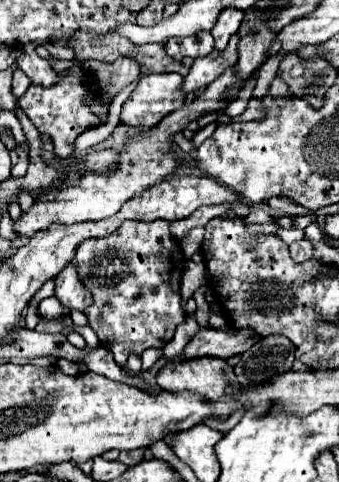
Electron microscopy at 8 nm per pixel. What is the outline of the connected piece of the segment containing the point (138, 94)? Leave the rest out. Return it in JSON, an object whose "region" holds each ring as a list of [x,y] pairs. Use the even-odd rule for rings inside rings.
{"region":[[[158,73],[142,77],[122,105],[120,123],[148,129],[158,125],[168,113],[184,105],[186,97],[180,93],[182,81],[184,79],[180,73]]]}

